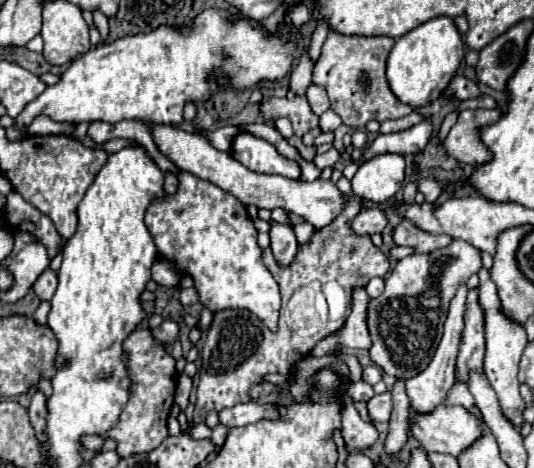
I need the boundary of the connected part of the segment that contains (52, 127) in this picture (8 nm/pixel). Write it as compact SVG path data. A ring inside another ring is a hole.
M38 116L30 128L28 128L28 134L34 134L34 136L48 136L48 134L64 134L64 136L72 136L74 132L74 124L64 124L64 122L54 122L46 116Z

